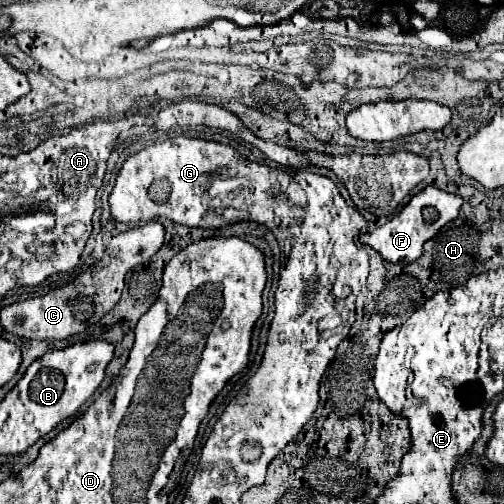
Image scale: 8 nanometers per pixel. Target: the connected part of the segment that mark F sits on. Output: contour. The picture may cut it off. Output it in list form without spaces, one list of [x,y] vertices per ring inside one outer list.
[[[428,185],[410,199],[410,203],[400,211],[400,215],[396,215],[386,225],[374,229],[372,233],[360,235],[360,241],[364,245],[370,245],[372,249],[376,249],[390,263],[400,263],[400,265],[412,263],[424,253],[424,249],[422,249],[424,243],[428,239],[432,239],[444,225],[448,225],[450,221],[454,221],[458,217],[460,205],[462,205],[462,197]]]

